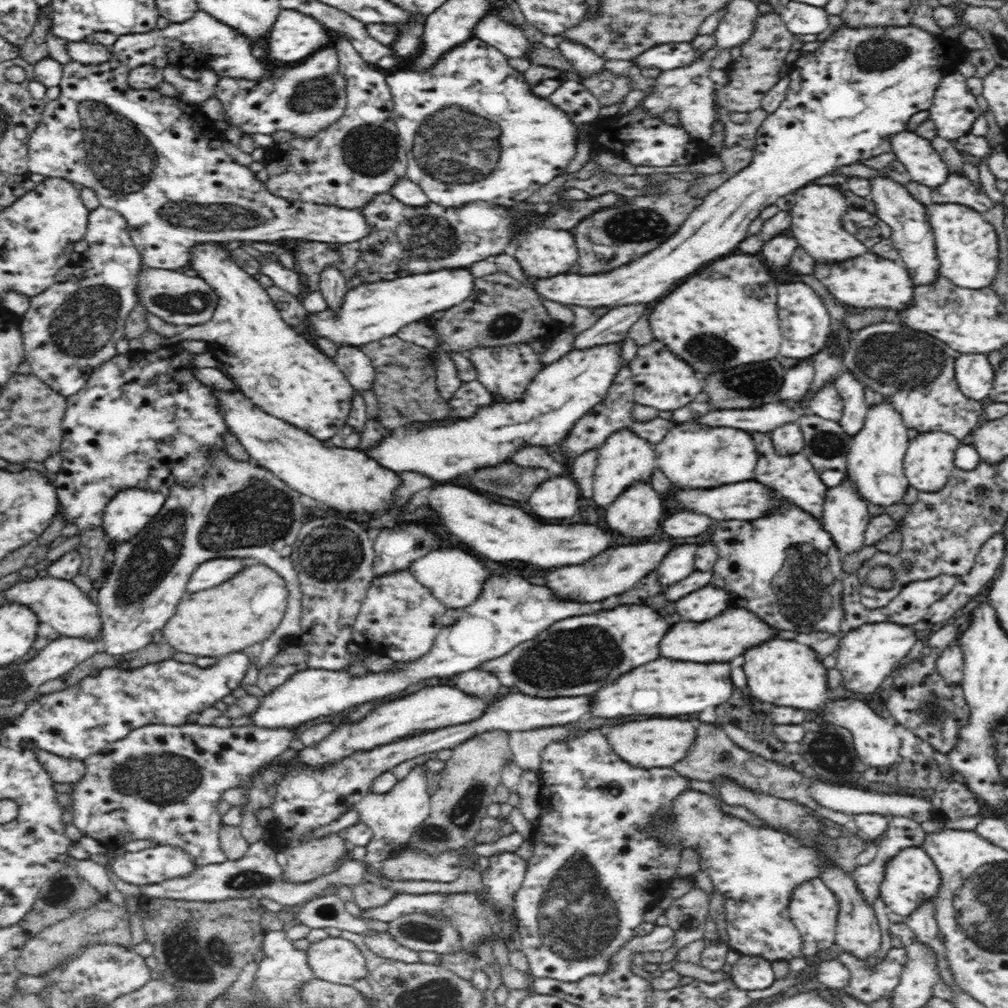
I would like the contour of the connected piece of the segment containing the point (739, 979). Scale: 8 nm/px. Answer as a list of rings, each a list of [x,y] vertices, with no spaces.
[[[741,955],[731,966],[729,974],[742,990],[764,990],[775,981],[771,961],[761,956]]]

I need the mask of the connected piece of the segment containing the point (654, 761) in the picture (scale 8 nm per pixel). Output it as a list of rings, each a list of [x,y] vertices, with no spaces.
[[[652,718],[652,720],[636,720],[626,722],[622,726],[612,728],[608,734],[608,743],[620,758],[632,766],[648,768],[672,767],[686,758],[686,753],[696,740],[696,730],[688,720],[672,720],[672,718]]]

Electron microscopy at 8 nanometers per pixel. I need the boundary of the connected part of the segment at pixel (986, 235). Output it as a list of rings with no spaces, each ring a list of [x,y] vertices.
[[[930,204],[926,206],[940,261],[940,274],[956,286],[982,289],[992,286],[998,274],[999,237],[996,229],[976,209],[960,204]]]

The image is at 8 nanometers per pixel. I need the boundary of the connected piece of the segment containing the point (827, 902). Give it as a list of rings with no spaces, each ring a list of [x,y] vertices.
[[[816,878],[806,880],[804,884],[800,884],[792,896],[788,904],[791,921],[800,931],[803,943],[802,954],[804,957],[814,956],[820,950],[830,948],[835,943],[836,924],[838,920],[838,912],[840,912],[840,901],[834,895],[834,891],[826,886],[822,879]]]

